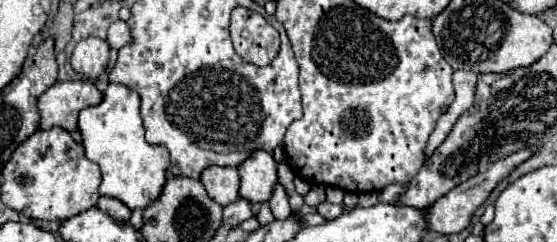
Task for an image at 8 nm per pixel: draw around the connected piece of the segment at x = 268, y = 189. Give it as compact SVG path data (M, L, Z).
M256 150L244 164L240 164L240 196L250 202L266 202L278 182L276 162L270 152Z

